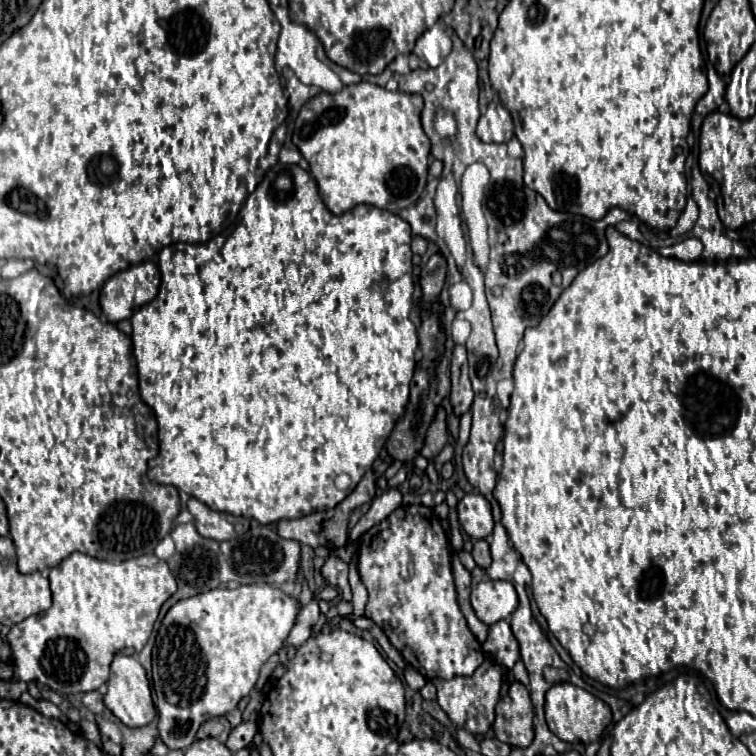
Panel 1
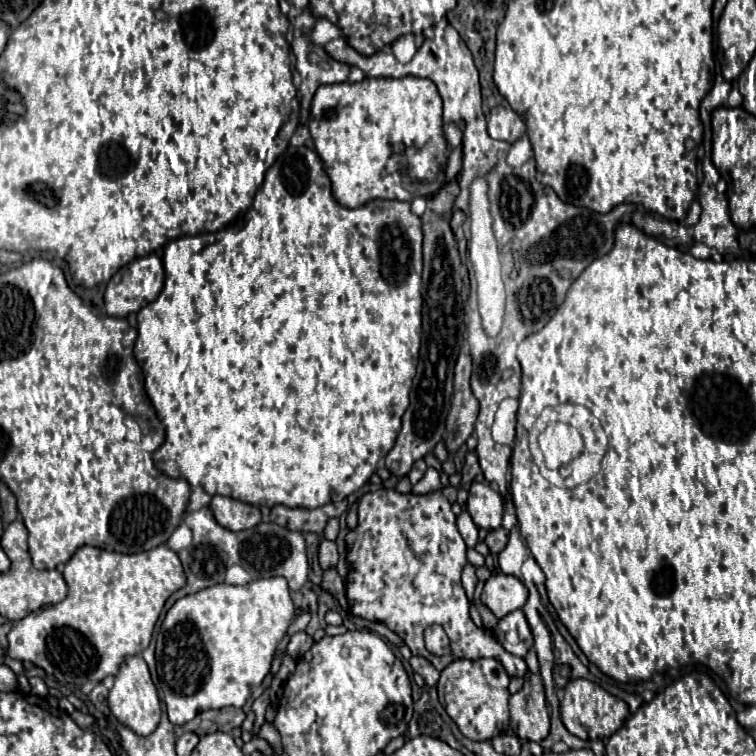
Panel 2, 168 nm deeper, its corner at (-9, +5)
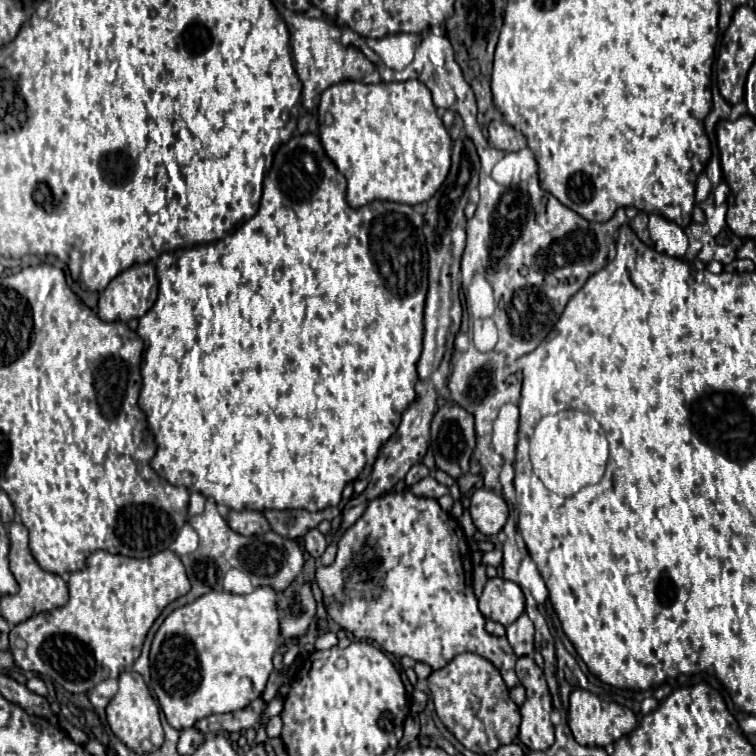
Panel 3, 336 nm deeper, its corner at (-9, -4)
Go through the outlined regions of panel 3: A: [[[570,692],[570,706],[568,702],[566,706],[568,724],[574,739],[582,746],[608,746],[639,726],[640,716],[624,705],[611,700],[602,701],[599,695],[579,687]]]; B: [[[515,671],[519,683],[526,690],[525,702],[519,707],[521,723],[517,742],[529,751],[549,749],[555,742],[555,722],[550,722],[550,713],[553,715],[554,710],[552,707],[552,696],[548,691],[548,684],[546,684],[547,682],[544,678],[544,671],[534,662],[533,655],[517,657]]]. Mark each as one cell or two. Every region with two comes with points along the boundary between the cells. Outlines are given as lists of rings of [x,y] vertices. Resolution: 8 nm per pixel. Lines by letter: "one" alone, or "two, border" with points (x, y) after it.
A: one
B: one

